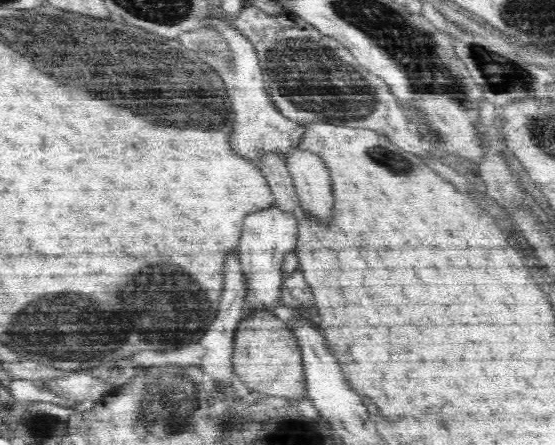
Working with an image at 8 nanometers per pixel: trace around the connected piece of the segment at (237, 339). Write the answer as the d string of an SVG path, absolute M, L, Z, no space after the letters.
M255 307L241 315L233 331L231 366L248 390L262 395L301 402L306 393L306 383L295 334L285 321L267 307Z

